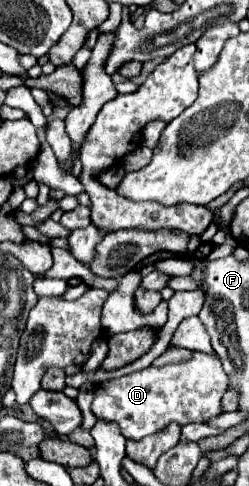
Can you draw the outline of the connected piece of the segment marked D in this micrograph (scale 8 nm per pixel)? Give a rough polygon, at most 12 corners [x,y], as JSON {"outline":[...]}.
{"outline":[[221,360],[97,384],[91,410],[141,440],[221,414]]}

